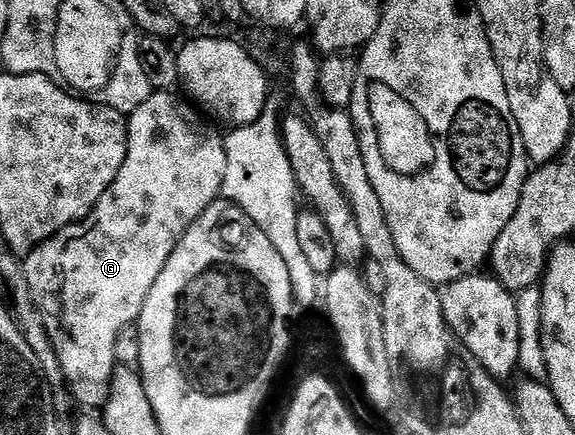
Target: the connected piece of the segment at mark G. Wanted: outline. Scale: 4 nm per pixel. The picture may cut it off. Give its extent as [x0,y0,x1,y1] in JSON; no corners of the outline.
[25,90,225,410]

